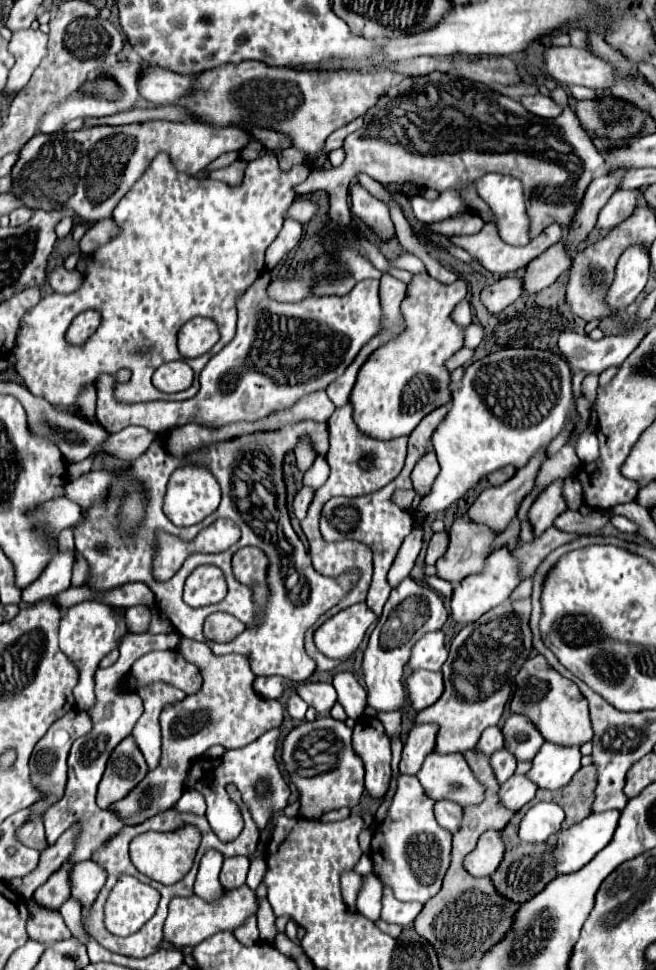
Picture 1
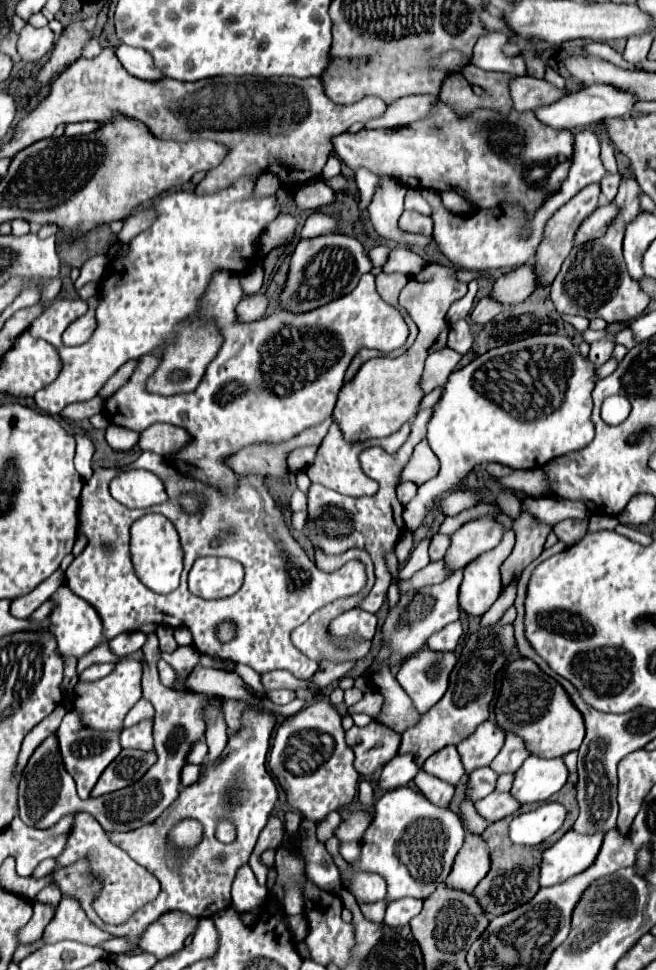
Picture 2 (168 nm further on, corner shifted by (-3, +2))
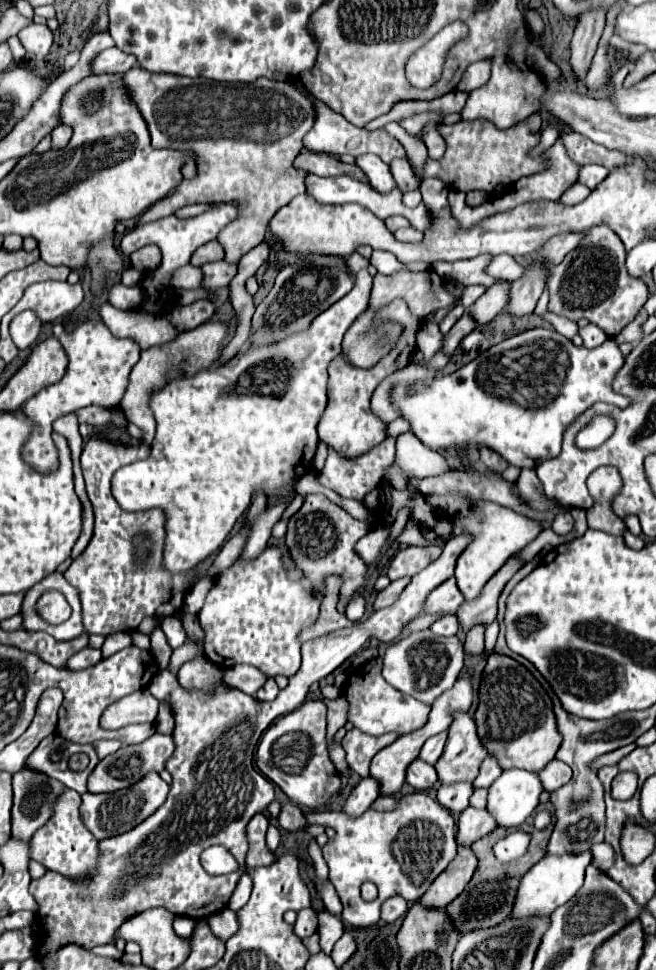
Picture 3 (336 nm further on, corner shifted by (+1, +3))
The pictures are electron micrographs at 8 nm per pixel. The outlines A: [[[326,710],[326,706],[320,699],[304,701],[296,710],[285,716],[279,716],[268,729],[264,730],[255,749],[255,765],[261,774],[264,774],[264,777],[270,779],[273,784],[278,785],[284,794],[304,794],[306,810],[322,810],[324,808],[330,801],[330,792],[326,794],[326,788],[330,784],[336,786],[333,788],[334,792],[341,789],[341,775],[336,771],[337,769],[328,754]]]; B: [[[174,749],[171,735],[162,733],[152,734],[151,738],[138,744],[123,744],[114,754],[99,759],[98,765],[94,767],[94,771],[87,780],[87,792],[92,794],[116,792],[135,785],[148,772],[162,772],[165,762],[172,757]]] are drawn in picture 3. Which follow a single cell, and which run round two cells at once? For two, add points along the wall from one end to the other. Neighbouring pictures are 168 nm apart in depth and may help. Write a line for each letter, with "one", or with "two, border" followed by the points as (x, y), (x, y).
A: one
B: one

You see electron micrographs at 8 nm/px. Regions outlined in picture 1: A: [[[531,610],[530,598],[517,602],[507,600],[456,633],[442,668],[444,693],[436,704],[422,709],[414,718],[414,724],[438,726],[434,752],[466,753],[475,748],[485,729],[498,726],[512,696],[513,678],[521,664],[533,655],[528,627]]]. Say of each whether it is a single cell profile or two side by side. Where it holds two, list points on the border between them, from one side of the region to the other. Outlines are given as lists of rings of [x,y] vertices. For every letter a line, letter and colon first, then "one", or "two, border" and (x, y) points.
A: one

